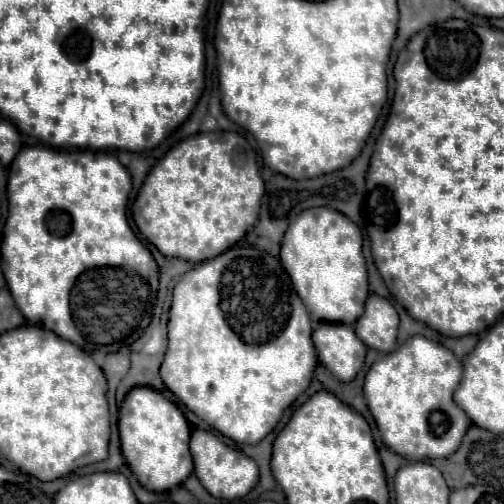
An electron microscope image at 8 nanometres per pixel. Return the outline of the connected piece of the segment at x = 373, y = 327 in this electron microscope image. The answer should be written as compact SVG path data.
M372 293L368 297L364 315L354 323L354 331L360 335L366 347L390 353L396 347L398 313L388 299Z

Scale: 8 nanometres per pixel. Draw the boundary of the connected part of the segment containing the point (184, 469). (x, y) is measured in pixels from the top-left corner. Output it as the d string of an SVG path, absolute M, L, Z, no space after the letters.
M134 387L120 407L118 431L122 453L142 487L162 493L180 485L192 473L192 455L188 451L190 425L162 393L150 387Z

